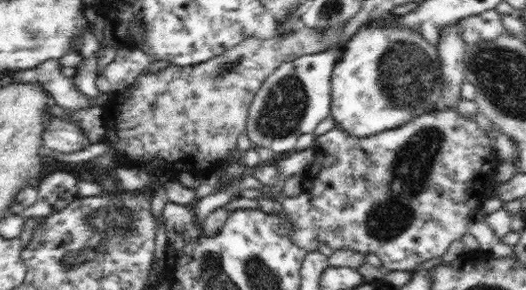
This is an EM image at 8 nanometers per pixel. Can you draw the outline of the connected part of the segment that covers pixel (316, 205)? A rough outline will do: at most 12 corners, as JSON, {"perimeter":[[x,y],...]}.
{"perimeter":[[443,108],[316,137],[289,239],[413,271],[461,241],[498,165]]}

